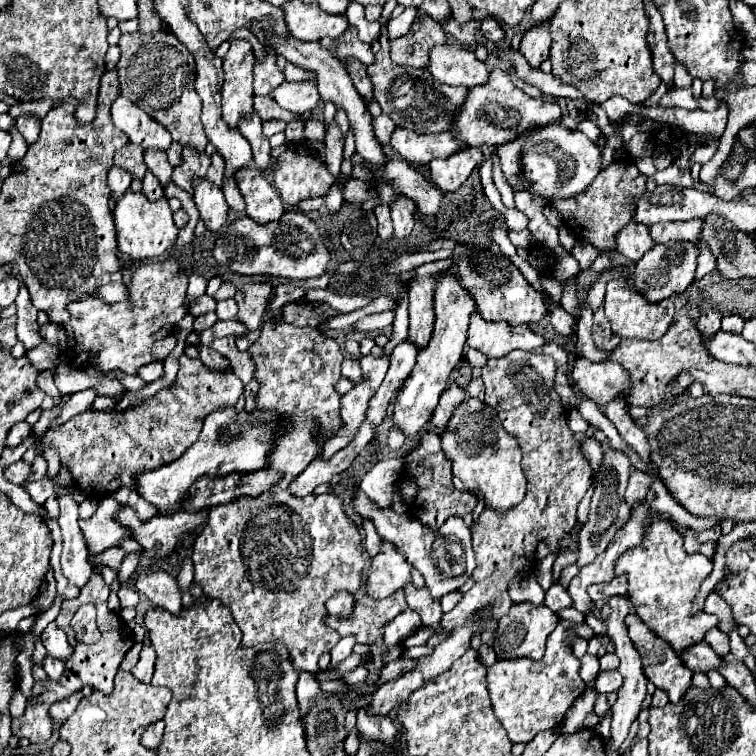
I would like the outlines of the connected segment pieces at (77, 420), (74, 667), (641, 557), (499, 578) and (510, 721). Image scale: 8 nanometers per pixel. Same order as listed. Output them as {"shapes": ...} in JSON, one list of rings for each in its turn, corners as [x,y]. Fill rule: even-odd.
{"shapes":[[[[187,354],[179,356],[179,372],[171,386],[159,390],[155,396],[145,398],[141,404],[125,410],[85,410],[83,414],[73,416],[61,426],[49,428],[37,446],[39,456],[45,456],[47,450],[55,448],[59,452],[61,464],[69,470],[73,478],[73,486],[81,492],[87,492],[91,500],[103,500],[103,496],[115,494],[119,488],[135,490],[135,480],[139,472],[155,470],[165,464],[175,462],[183,452],[197,440],[205,416],[215,412],[217,408],[233,408],[243,394],[243,382],[231,368],[213,370],[203,364],[199,358],[189,358]]],[[[95,572],[93,576],[91,576],[91,580],[81,588],[81,594],[79,594],[77,598],[73,598],[73,600],[63,600],[61,612],[59,612],[55,624],[67,632],[69,642],[71,642],[71,646],[75,648],[75,654],[71,656],[71,660],[67,660],[65,672],[63,672],[61,680],[57,680],[57,682],[49,680],[45,686],[39,688],[39,706],[47,708],[47,706],[53,704],[55,700],[67,698],[67,696],[71,696],[73,692],[81,690],[83,686],[91,686],[91,688],[95,688],[95,690],[101,690],[103,694],[111,694],[111,688],[114,687],[114,678],[119,670],[121,660],[123,660],[123,654],[133,646],[133,636],[131,636],[131,632],[125,628],[125,624],[123,624],[123,620],[119,618],[119,614],[115,614],[115,612],[111,612],[111,610],[107,608],[107,596],[109,596],[109,592],[111,592],[111,590],[109,590],[109,586],[103,582],[101,572]],[[83,602],[93,602],[93,604],[97,606],[97,624],[101,630],[101,640],[99,640],[97,644],[83,644],[83,642],[79,642],[77,636],[75,636],[75,632],[73,632],[73,628],[69,626],[71,616],[75,614],[75,610],[77,610]]],[[[655,520],[643,542],[625,551],[615,566],[616,575],[627,574],[627,588],[635,614],[639,614],[645,624],[655,628],[655,632],[669,642],[677,654],[693,644],[699,644],[705,632],[719,622],[717,616],[703,612],[691,614],[699,586],[709,578],[711,570],[713,562],[709,558],[703,554],[687,554],[683,550],[683,536],[667,520]]],[[[513,350],[507,356],[501,358],[491,358],[483,368],[481,368],[481,378],[485,384],[485,402],[497,410],[503,428],[517,438],[523,460],[523,474],[527,478],[527,496],[525,500],[511,508],[511,512],[505,512],[501,516],[497,514],[483,514],[479,516],[477,524],[471,528],[473,530],[473,550],[475,550],[475,560],[477,568],[473,572],[473,588],[463,594],[463,600],[447,614],[443,614],[443,628],[455,628],[461,626],[475,610],[485,608],[487,604],[493,604],[493,618],[499,620],[507,610],[513,606],[513,600],[507,594],[507,584],[519,570],[529,570],[535,560],[535,546],[539,540],[545,540],[549,548],[555,548],[559,536],[569,532],[575,522],[577,522],[577,504],[585,496],[585,492],[591,486],[591,466],[585,460],[579,442],[573,438],[573,432],[567,428],[567,414],[561,406],[559,396],[553,392],[553,378],[555,378],[555,360],[551,356],[541,356],[541,354],[529,354],[523,350]]],[[[561,620],[553,630],[553,636],[549,636],[543,660],[495,660],[495,664],[487,668],[487,688],[493,702],[493,712],[507,730],[511,742],[527,744],[537,732],[557,728],[565,712],[585,690],[585,682],[579,676],[579,660],[573,656],[571,646],[565,640],[567,628],[575,628],[575,632],[587,640],[593,638],[593,630],[585,622],[575,624]]]]}

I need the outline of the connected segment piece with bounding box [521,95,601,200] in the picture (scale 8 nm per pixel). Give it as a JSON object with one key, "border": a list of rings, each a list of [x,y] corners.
{"border":[[[544,95],[544,99],[559,104],[563,122],[555,128],[541,128],[527,138],[521,152],[521,176],[523,182],[529,184],[525,190],[533,196],[541,196],[543,200],[571,198],[587,188],[587,184],[591,184],[591,180],[599,174],[601,152],[583,132],[579,132],[580,122],[569,117],[564,98]]]}

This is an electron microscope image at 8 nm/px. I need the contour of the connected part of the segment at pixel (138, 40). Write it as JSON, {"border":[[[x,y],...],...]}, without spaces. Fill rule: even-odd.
{"border":[[[151,32],[151,34],[123,34],[119,40],[121,48],[121,60],[117,64],[119,70],[119,82],[121,82],[121,94],[127,96],[135,106],[143,108],[151,118],[161,122],[173,136],[175,142],[179,142],[183,148],[195,148],[197,152],[203,152],[207,146],[207,136],[203,132],[203,124],[199,120],[201,116],[201,98],[195,92],[195,60],[187,46],[183,46],[181,40],[177,40],[173,34],[165,32]]]}

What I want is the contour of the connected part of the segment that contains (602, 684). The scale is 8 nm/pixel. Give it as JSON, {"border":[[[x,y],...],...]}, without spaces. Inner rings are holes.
{"border":[[[611,670],[611,672],[599,672],[597,676],[597,682],[595,682],[595,690],[597,692],[617,692],[623,684],[623,676],[619,676],[617,670]]]}

